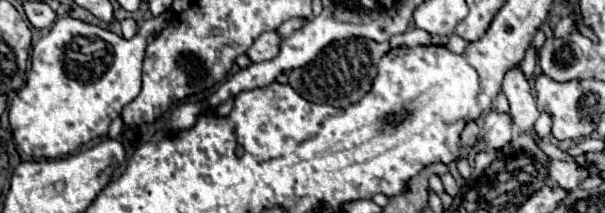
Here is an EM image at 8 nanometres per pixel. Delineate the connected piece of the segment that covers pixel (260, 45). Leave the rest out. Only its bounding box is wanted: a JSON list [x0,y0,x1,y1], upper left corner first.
[247,31,285,63]

